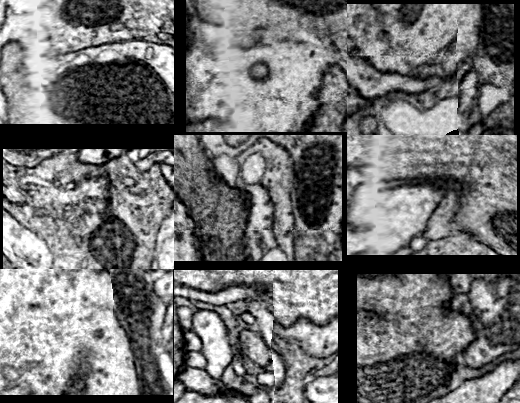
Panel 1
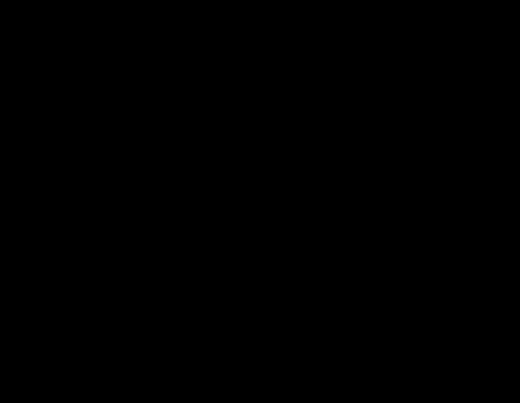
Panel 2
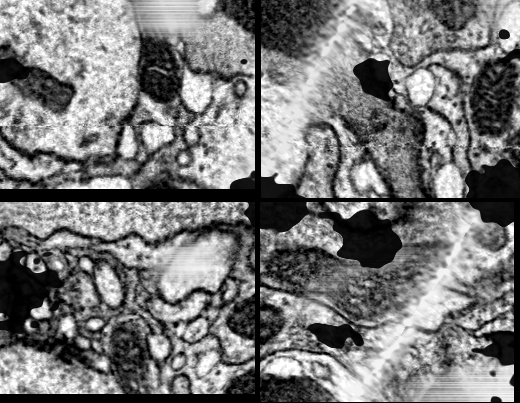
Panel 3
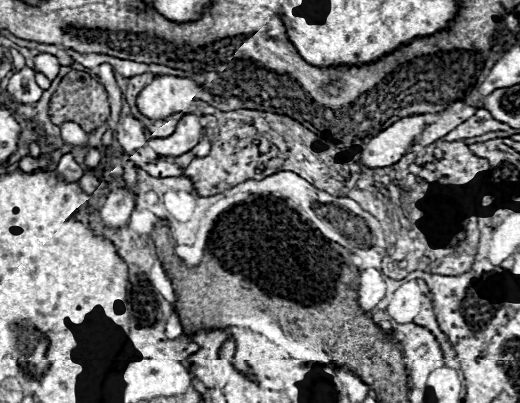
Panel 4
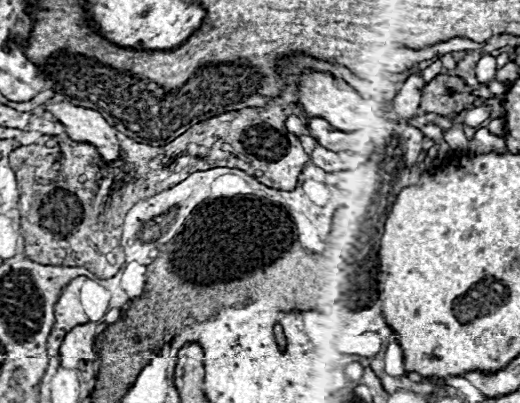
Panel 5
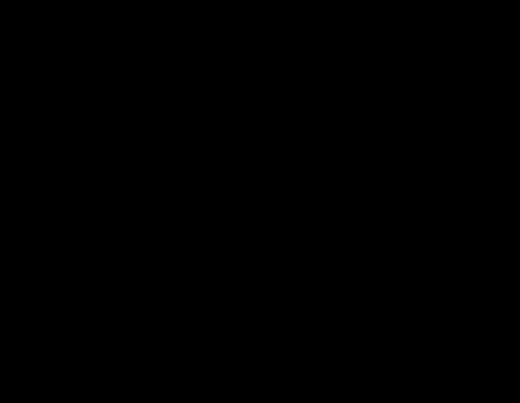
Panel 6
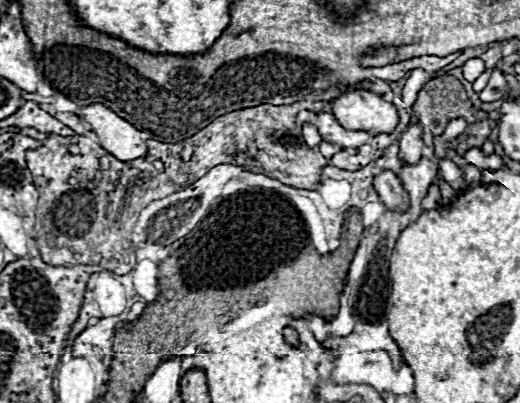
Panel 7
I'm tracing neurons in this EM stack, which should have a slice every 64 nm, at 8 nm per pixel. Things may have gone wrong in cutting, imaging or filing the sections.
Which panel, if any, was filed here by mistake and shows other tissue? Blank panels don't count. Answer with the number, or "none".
none

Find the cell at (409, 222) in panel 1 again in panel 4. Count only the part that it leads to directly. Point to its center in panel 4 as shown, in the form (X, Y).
(164, 96)

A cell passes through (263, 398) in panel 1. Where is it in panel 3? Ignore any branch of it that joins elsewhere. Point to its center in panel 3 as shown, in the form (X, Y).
(101, 362)

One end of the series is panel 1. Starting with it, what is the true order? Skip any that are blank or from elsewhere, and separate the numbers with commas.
1, 3, 5, 7, 4

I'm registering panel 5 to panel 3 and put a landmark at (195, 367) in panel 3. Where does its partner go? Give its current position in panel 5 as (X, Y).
(322, 192)

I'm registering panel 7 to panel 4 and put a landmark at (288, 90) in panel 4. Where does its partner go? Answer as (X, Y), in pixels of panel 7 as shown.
(229, 84)

